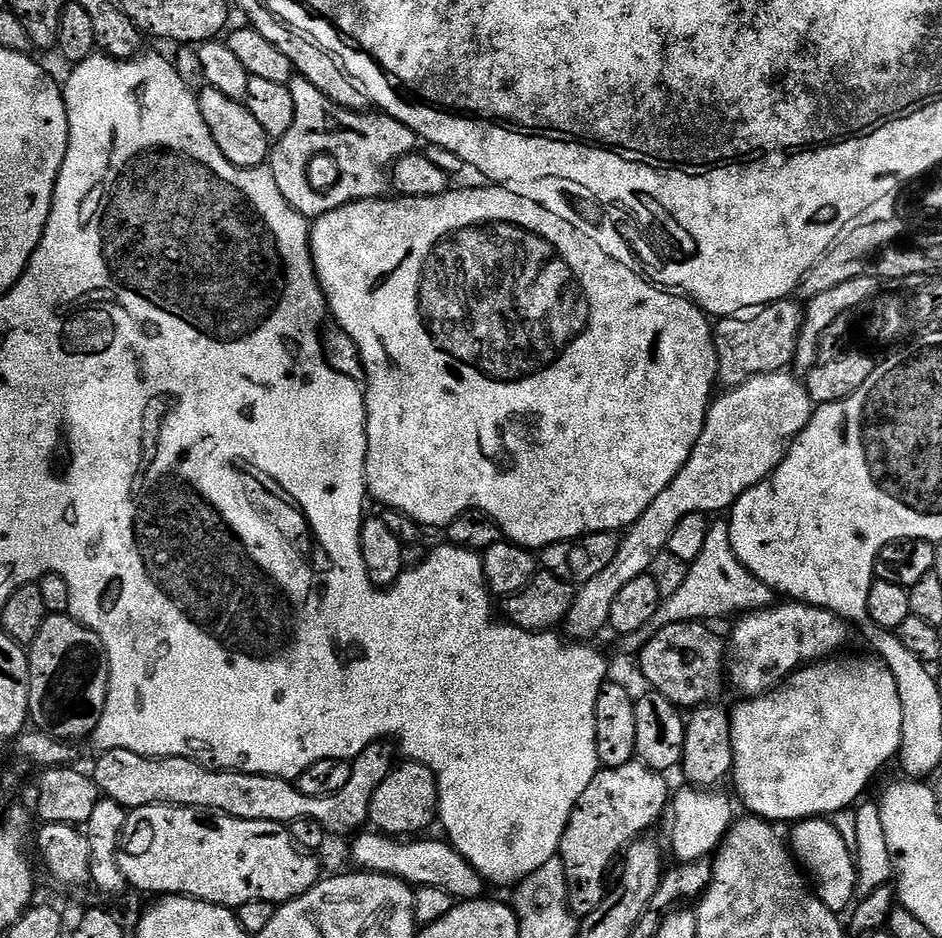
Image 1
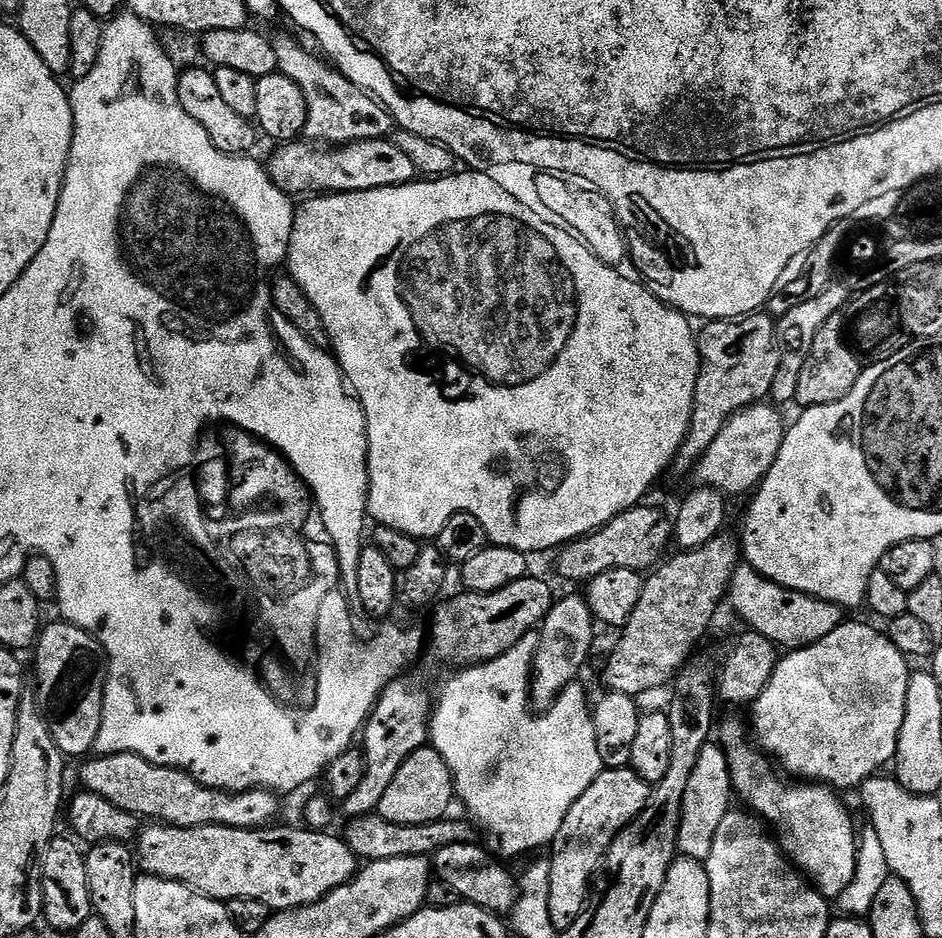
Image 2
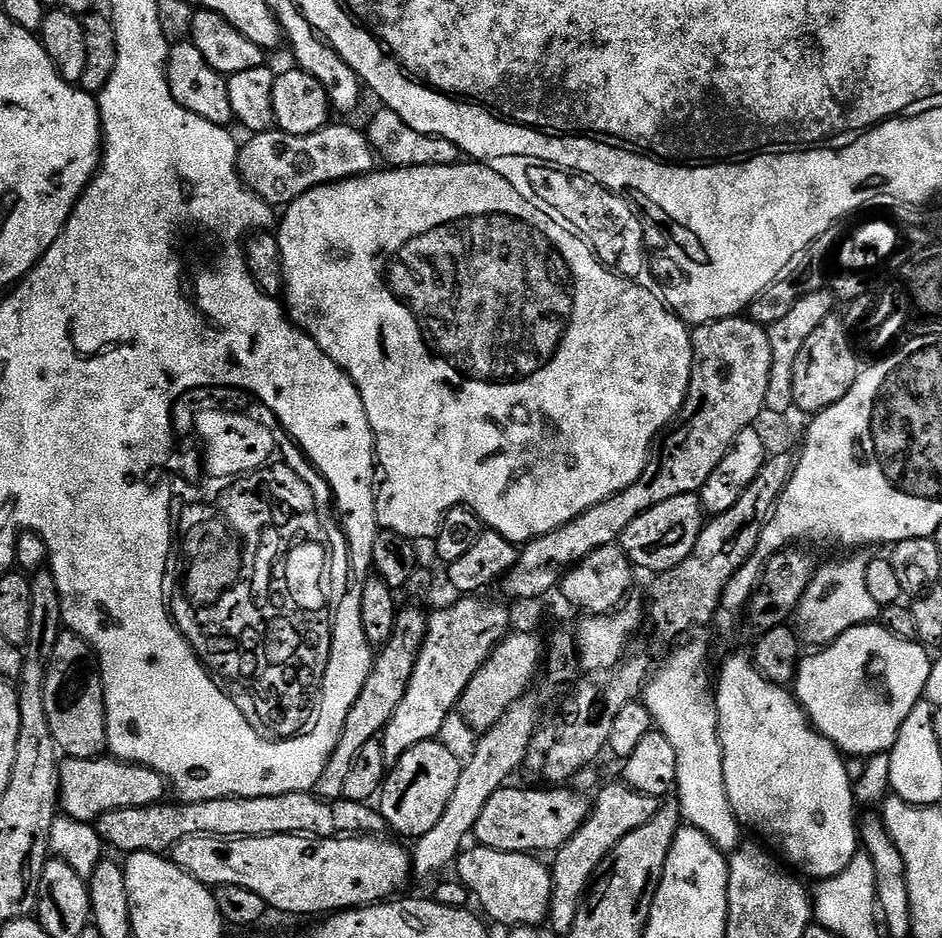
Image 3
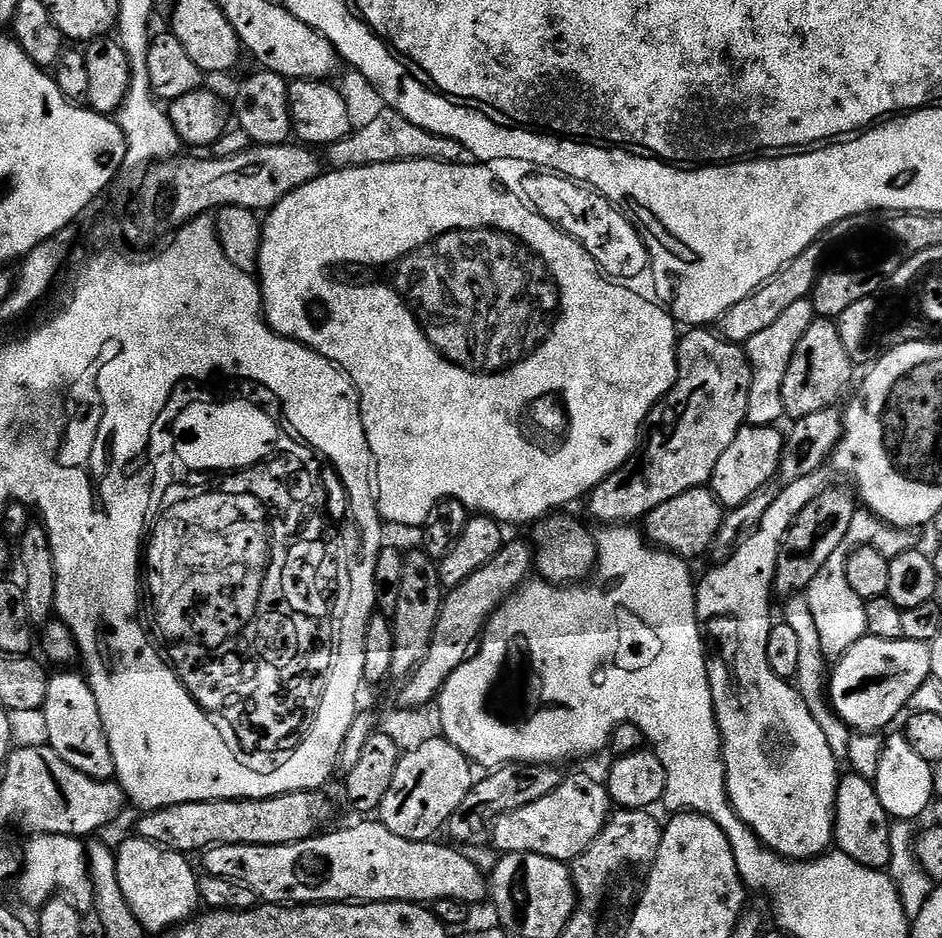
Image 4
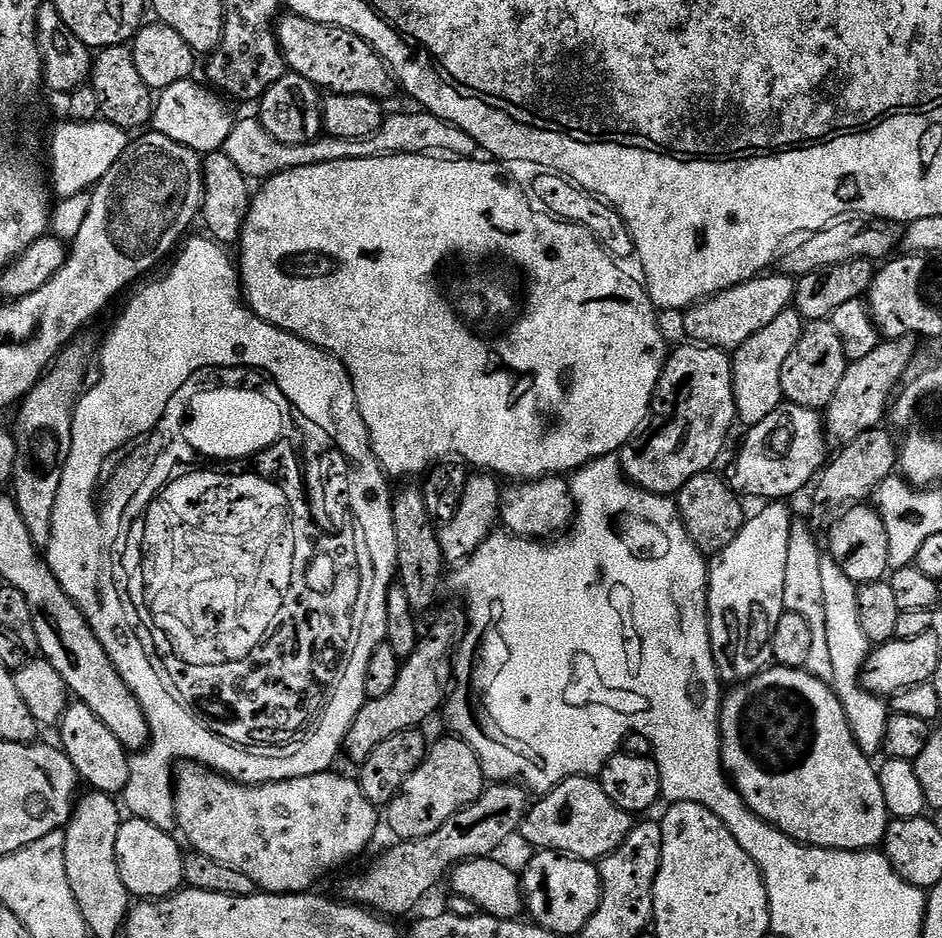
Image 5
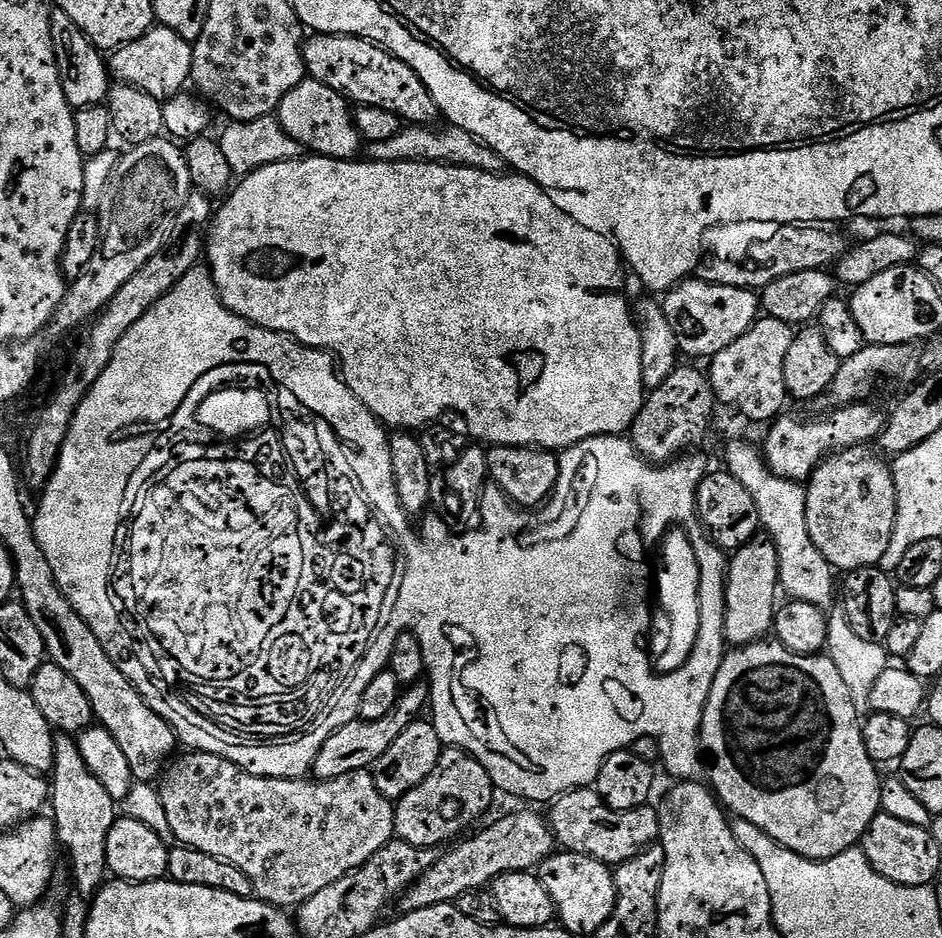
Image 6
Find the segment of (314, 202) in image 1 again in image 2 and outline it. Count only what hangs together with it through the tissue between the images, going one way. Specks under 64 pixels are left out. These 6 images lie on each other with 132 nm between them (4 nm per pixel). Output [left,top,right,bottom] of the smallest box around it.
[271,32,393,146]

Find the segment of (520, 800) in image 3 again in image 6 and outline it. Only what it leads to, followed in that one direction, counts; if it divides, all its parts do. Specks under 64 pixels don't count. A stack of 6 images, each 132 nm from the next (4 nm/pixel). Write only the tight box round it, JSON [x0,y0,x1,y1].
[546,786,660,866]

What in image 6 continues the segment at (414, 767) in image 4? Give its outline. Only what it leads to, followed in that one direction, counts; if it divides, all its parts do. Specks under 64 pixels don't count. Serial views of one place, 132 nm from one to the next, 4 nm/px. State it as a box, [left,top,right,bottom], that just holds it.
[395,747,494,848]

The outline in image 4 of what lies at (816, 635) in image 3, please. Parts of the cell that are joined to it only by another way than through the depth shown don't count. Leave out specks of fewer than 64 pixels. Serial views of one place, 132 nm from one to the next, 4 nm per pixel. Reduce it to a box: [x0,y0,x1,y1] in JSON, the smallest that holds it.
[810,510,914,661]

